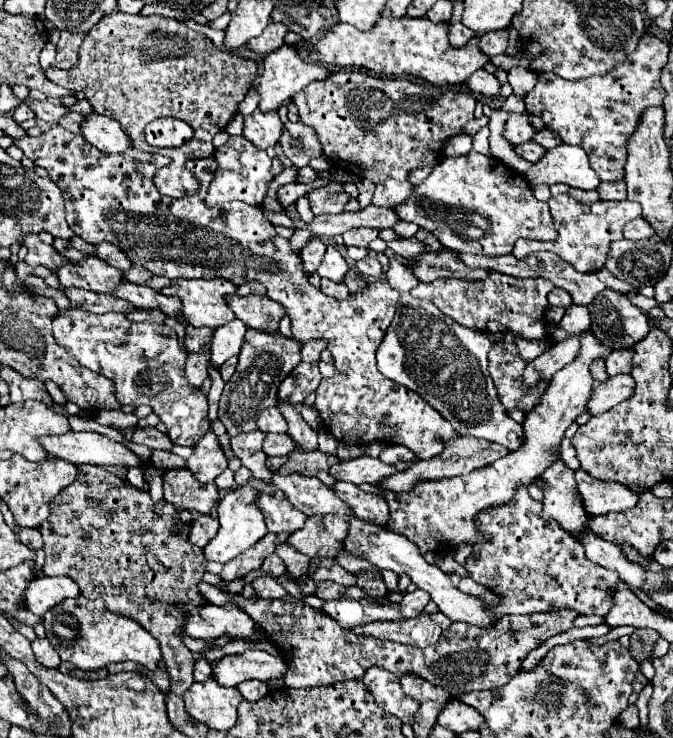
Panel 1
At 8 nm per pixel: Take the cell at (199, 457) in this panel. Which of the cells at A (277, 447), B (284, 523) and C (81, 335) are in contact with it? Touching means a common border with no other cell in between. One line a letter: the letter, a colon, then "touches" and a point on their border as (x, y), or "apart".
A: apart
B: apart
C: touches (201, 436)

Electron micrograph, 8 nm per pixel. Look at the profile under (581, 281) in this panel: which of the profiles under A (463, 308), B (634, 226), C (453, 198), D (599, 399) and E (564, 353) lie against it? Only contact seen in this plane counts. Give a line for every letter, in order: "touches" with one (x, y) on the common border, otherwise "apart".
A: touches (524, 277)
B: apart
C: touches (484, 255)
D: apart
E: apart

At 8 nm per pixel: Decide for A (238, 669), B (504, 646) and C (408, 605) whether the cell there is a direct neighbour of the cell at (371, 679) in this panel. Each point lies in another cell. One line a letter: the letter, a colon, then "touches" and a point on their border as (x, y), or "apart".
A: apart
B: touches (381, 668)
C: apart

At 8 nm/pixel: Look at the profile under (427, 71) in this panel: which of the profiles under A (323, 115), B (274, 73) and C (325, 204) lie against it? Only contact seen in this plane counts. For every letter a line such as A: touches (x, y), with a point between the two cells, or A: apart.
A: touches (393, 77)
B: touches (321, 64)
C: apart

